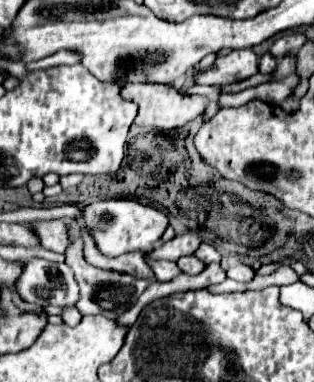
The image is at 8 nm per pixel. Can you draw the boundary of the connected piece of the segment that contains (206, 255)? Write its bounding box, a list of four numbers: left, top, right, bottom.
[194,242,220,264]

